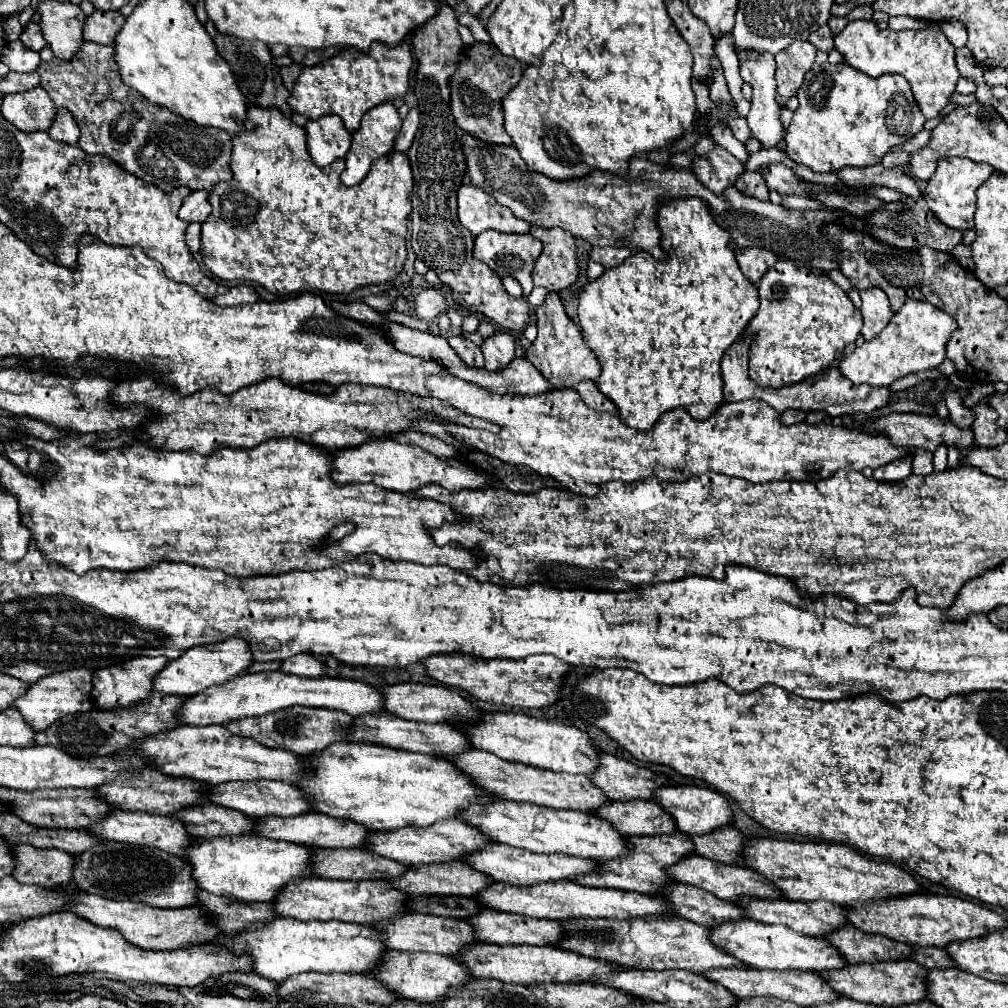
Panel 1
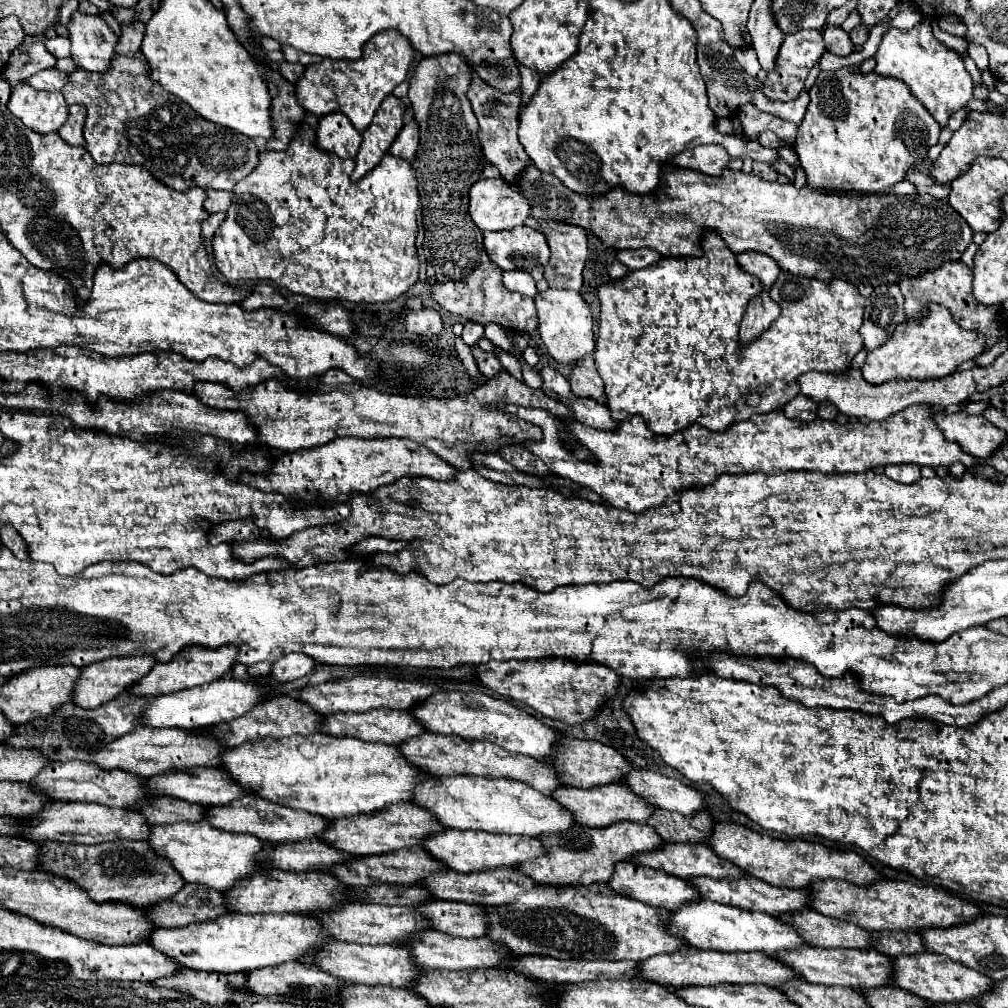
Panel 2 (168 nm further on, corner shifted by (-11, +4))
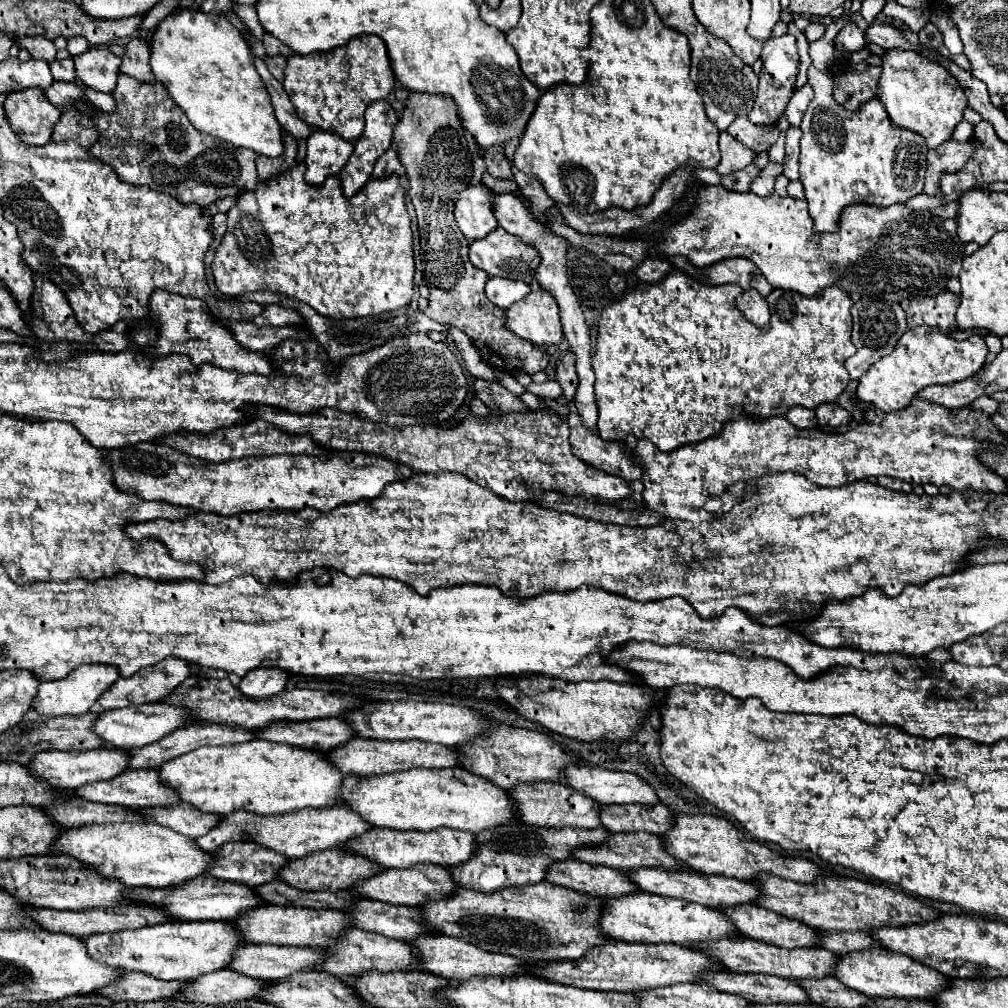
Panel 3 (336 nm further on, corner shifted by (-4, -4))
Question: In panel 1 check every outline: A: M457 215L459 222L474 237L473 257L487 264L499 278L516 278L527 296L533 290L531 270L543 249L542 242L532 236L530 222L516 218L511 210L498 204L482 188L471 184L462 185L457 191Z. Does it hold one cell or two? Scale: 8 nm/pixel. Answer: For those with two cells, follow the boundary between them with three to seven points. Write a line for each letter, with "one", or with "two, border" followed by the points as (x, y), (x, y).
A: two, border (529, 233), (512, 233), (490, 228), (485, 229), (474, 237)

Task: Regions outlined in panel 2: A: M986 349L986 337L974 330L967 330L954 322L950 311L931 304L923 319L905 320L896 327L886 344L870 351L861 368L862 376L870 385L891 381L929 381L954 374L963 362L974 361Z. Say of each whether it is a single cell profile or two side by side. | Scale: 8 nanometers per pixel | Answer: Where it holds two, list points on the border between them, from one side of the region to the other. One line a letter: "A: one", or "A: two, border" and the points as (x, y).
A: one

